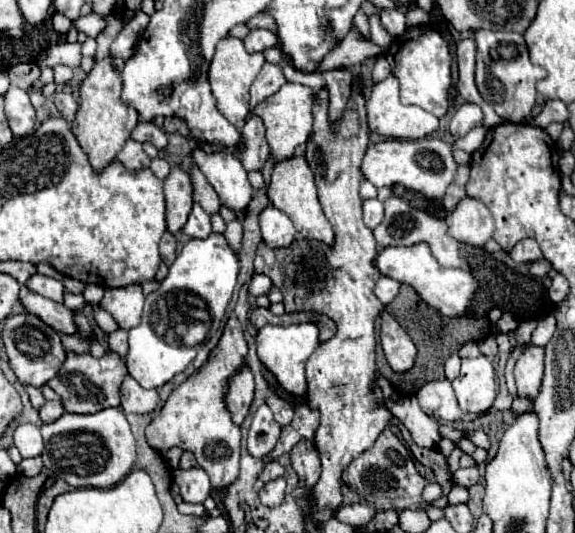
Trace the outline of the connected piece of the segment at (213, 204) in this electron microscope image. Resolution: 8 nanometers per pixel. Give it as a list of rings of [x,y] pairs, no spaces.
[[[191,167],[189,173],[191,173],[191,183],[193,183],[193,201],[199,203],[209,215],[217,213],[221,207],[221,201],[215,189],[211,187],[211,183],[207,181],[207,177],[197,167]]]

